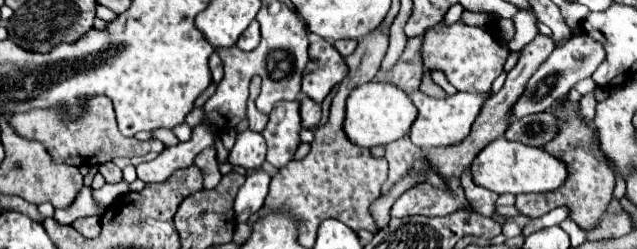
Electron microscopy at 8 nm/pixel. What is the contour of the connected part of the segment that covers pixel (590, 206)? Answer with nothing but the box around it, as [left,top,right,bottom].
[516,99,616,231]

